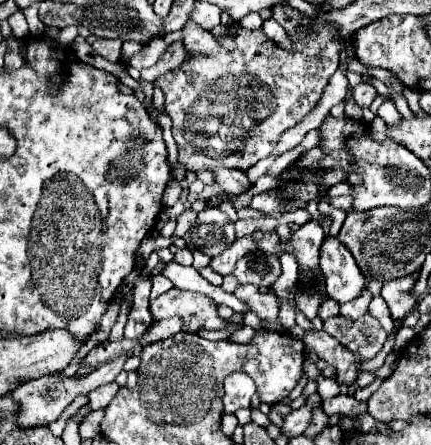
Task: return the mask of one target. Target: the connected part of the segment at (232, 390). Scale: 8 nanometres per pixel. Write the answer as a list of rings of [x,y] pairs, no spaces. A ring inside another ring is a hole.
[[[229,374],[225,378],[225,414],[235,414],[239,408],[251,408],[251,396],[255,394],[255,382],[247,374]]]

